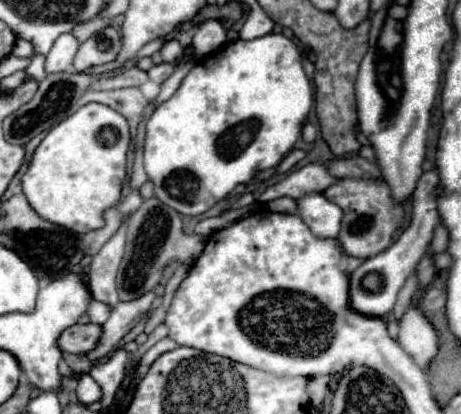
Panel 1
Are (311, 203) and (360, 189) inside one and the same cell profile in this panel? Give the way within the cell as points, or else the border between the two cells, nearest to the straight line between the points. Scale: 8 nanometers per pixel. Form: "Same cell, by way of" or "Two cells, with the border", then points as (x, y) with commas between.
Two cells, with the border (324, 193), (328, 200), (334, 202), (343, 210), (343, 220), (337, 238)

